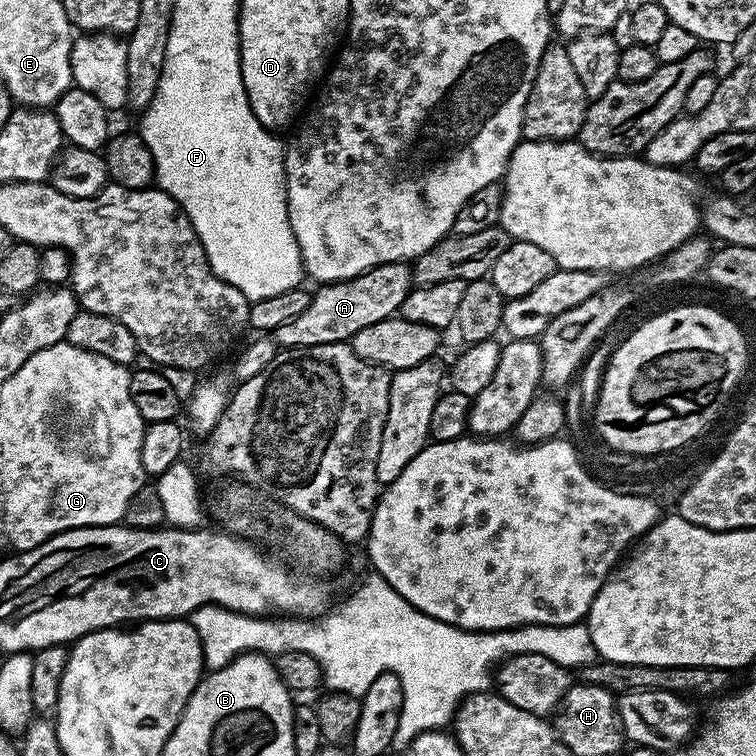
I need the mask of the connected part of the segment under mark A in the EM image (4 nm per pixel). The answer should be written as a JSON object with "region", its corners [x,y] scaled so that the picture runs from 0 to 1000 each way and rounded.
{"region":[[[532,344],[489,354],[467,370],[450,370],[446,376],[419,380],[421,384],[417,382],[413,386],[410,405],[405,405],[405,410],[399,410],[399,415],[394,415],[394,421],[384,421],[384,426],[378,426],[378,431],[365,434],[364,454],[376,463],[406,463],[410,458],[464,451],[466,444],[474,442],[474,437],[479,437],[484,431],[495,431],[495,426],[505,426],[512,418],[525,417],[537,389],[545,385],[546,380],[544,353]]]}

